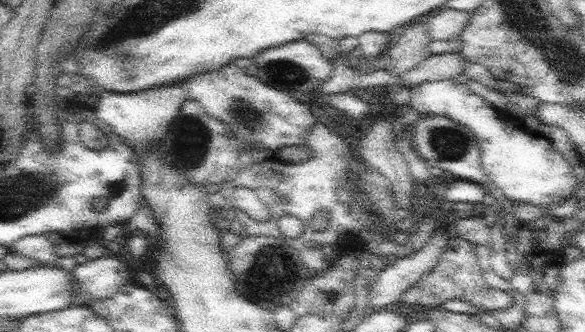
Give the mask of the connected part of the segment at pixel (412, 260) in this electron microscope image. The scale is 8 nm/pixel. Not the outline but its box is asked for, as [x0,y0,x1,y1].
[369,227,448,310]

